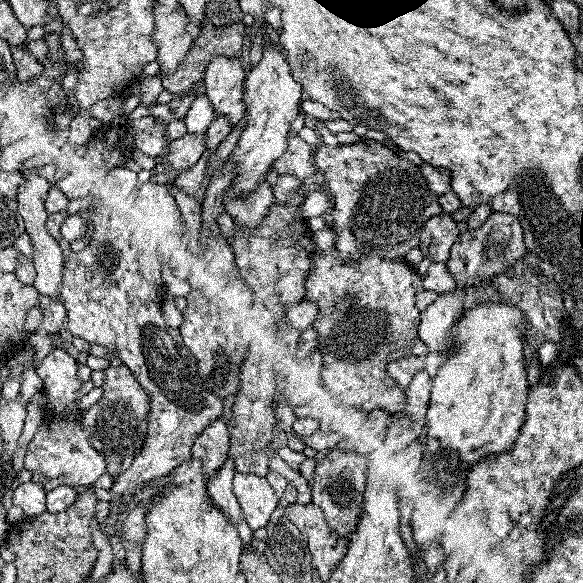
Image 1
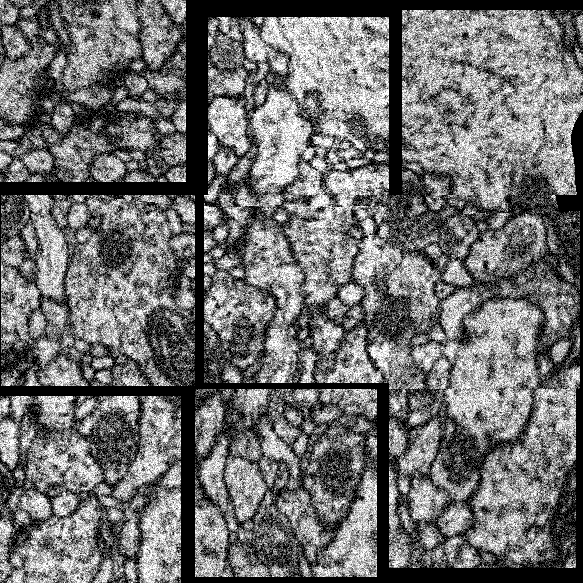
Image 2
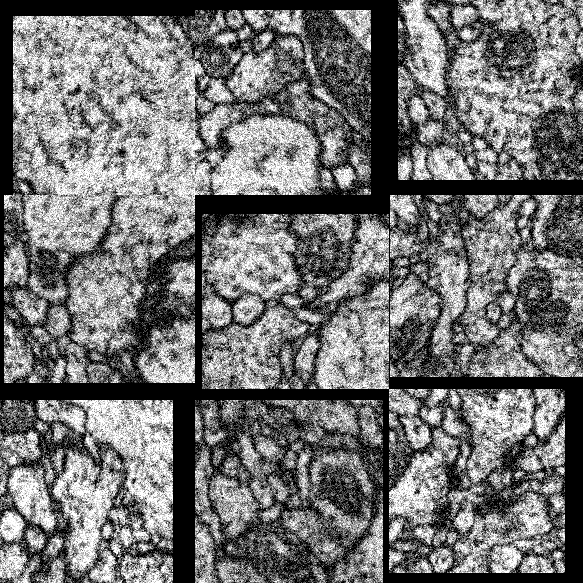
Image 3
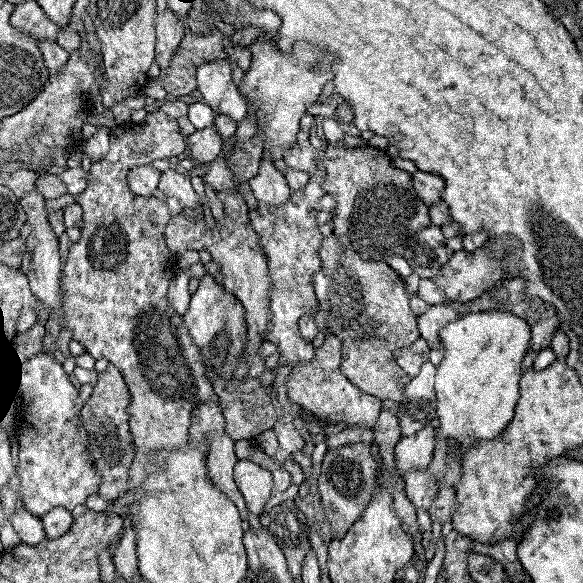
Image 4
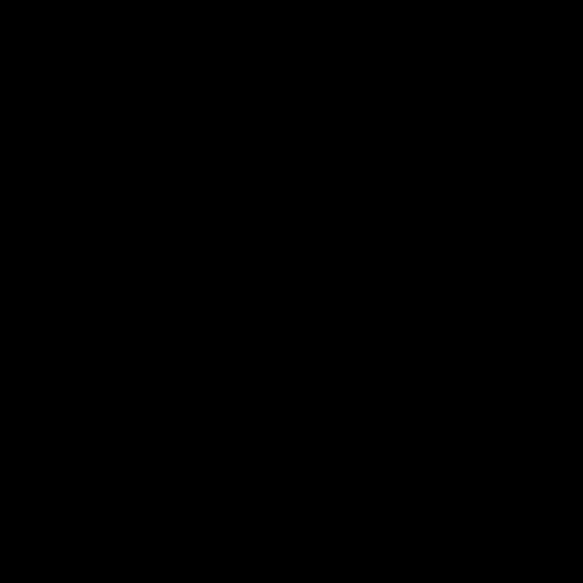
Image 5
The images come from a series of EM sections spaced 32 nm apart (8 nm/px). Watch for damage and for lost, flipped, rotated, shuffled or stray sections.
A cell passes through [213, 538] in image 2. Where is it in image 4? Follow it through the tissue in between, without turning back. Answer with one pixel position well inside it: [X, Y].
[193, 538]

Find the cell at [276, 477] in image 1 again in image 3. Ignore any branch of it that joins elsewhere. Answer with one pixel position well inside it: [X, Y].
[264, 495]

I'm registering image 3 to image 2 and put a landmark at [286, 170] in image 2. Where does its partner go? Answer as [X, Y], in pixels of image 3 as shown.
[89, 553]

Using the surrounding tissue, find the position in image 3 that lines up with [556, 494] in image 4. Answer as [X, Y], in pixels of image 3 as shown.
[165, 296]

